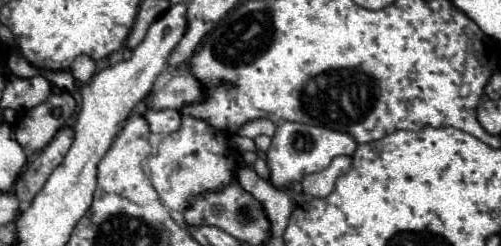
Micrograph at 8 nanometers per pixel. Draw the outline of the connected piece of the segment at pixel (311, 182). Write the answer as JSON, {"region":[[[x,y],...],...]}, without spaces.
{"region":[[[338,156],[332,160],[332,164],[316,174],[308,174],[302,178],[302,192],[312,198],[326,198],[332,190],[336,180],[350,170],[352,158],[350,156]]]}

